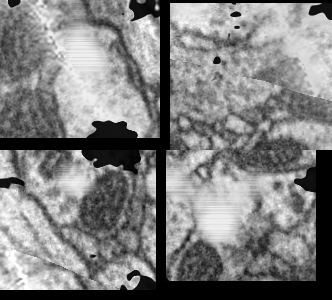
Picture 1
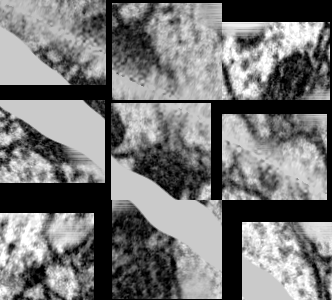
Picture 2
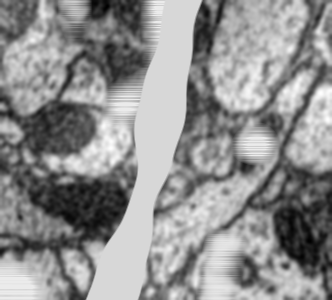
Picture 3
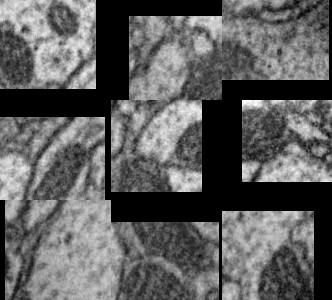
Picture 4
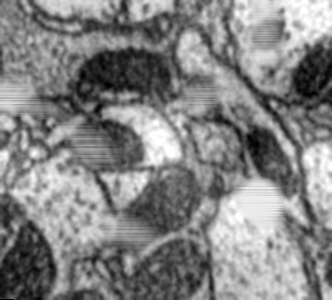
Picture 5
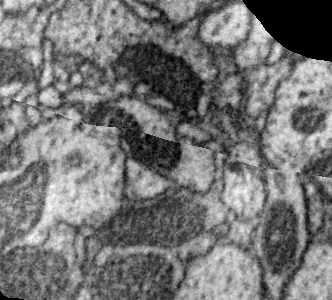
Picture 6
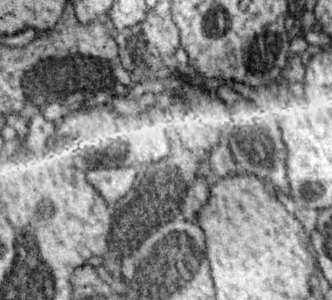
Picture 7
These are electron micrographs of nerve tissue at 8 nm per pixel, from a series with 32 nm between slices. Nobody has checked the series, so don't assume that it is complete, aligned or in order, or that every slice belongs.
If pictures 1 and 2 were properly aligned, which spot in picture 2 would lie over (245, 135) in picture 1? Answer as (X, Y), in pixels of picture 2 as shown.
(61, 67)

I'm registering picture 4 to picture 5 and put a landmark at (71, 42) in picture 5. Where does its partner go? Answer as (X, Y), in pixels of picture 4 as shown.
(268, 30)

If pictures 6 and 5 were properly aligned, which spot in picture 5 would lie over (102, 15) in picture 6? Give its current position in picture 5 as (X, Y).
(41, 51)

